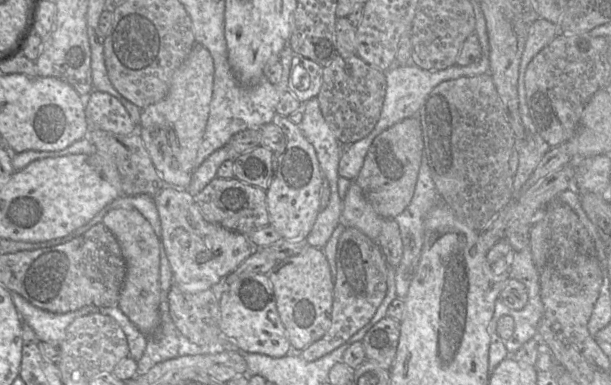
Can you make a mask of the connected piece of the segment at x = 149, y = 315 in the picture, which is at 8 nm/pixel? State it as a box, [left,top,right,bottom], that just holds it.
[102,208,160,337]

